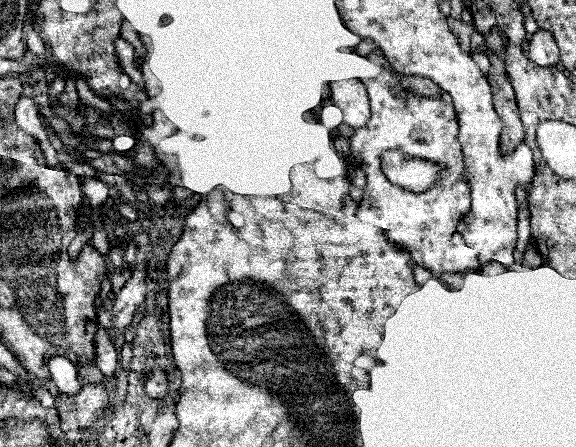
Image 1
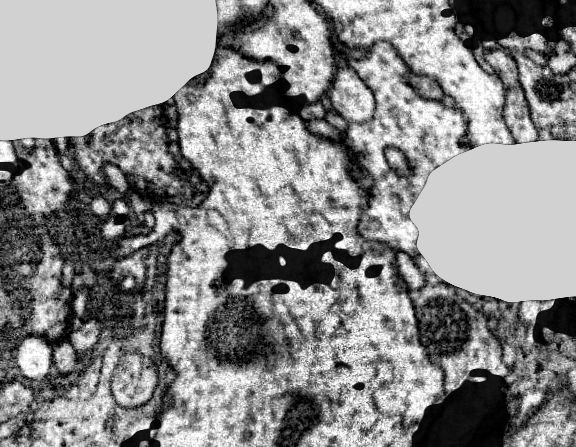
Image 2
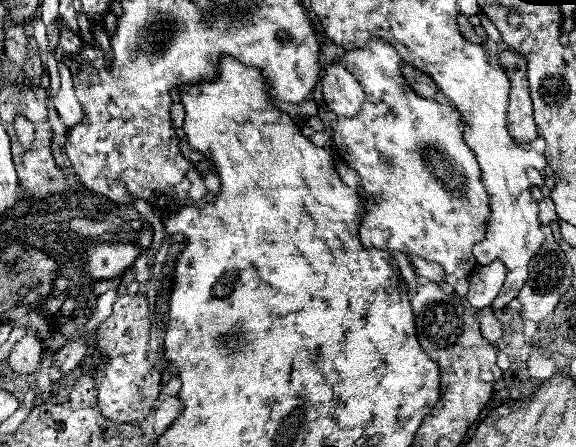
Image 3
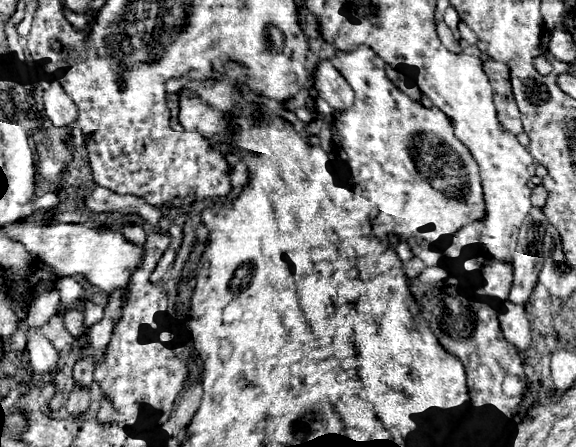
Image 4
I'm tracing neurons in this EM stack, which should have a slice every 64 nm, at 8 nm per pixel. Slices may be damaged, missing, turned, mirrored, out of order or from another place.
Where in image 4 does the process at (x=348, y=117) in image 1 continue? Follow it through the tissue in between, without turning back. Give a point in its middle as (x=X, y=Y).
(x=331, y=86)

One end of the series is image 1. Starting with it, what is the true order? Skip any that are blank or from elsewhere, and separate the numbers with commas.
1, 2, 3, 4

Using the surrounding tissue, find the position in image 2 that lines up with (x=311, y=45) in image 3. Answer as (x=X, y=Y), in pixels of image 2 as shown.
(x=319, y=46)

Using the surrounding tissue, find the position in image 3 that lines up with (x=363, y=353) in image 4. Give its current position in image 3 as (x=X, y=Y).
(x=349, y=358)

